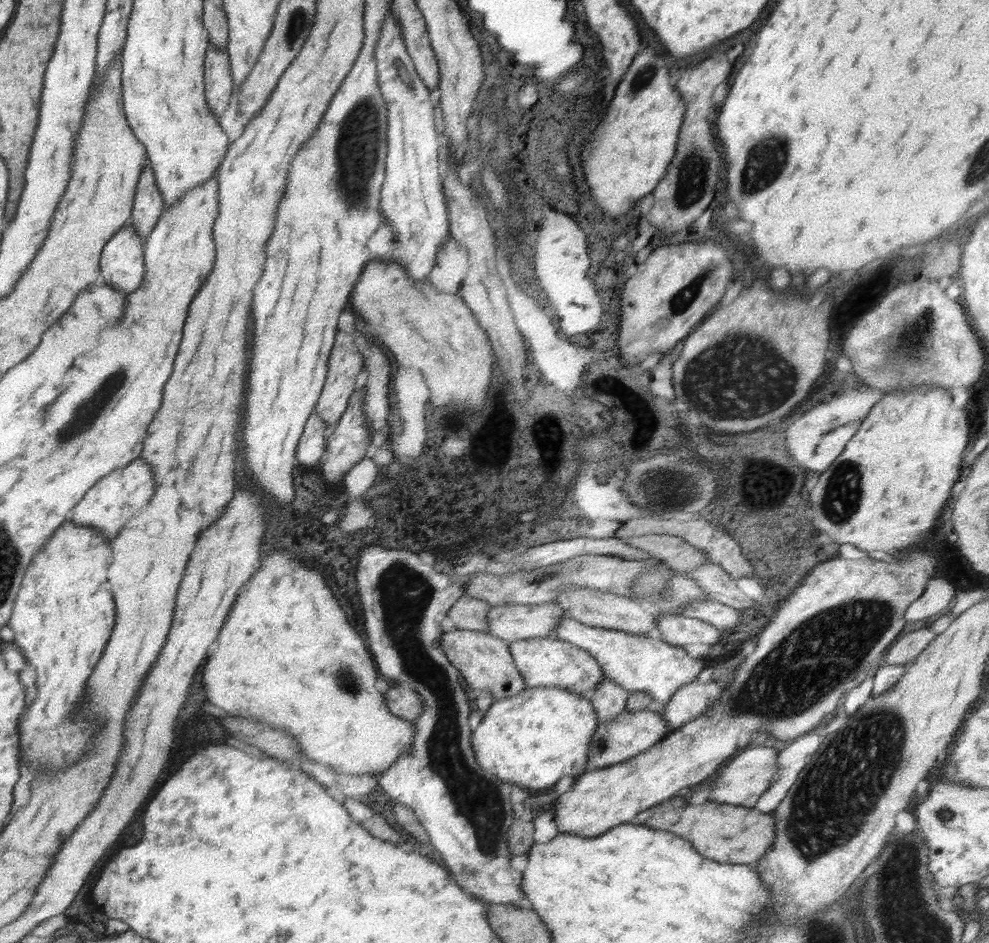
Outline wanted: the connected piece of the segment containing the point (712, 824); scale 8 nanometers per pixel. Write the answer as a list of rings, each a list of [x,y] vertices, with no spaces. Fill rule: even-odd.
[[[674,796],[652,807],[654,814],[644,822],[648,827],[670,831],[690,840],[694,849],[710,860],[730,864],[752,864],[770,852],[774,844],[776,829],[771,813],[758,812],[754,807],[746,808],[730,804],[688,804],[687,798]]]

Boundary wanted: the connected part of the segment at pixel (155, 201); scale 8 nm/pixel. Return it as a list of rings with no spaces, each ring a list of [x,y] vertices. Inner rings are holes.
[[[146,166],[137,186],[136,198],[133,200],[132,219],[129,221],[143,240],[152,232],[162,215],[164,199],[156,186],[154,172]]]

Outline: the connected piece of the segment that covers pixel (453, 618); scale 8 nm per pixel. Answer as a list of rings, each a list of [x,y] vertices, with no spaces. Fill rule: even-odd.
[[[460,596],[442,620],[443,632],[454,630],[476,630],[488,633],[488,610],[492,606],[482,599]]]

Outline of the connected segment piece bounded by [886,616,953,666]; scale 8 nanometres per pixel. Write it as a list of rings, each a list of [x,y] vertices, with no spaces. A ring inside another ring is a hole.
[[[944,616],[944,618],[936,620],[934,626],[930,626],[930,628],[920,628],[920,630],[914,630],[914,632],[906,634],[906,636],[900,636],[886,650],[888,652],[886,664],[910,666],[914,659],[930,645],[932,640],[950,626],[952,621],[953,618],[950,620],[950,618]]]

